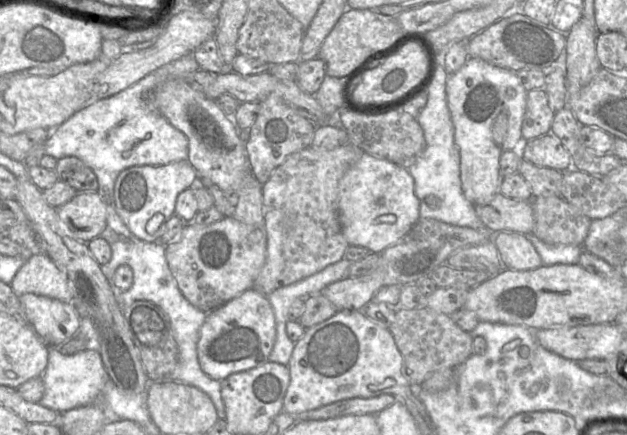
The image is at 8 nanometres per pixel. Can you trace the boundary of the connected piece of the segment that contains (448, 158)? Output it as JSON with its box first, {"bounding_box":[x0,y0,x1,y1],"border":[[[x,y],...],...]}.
{"bounding_box":[407,51,488,231],"border":[[[436,51],[437,69],[431,69],[426,91],[427,104],[416,117],[423,130],[426,147],[418,160],[407,170],[414,180],[414,192],[420,202],[420,217],[441,222],[488,231],[475,212],[475,205],[464,196],[460,178],[460,153],[454,140],[454,126],[446,97],[446,83],[449,74],[444,69],[446,51]]]}

